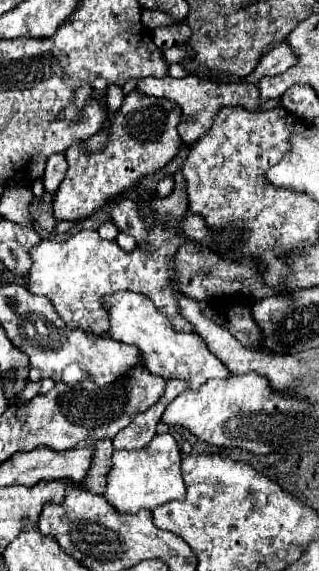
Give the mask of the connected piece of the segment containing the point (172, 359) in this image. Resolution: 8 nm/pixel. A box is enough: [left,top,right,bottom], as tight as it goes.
[104,291,230,389]

